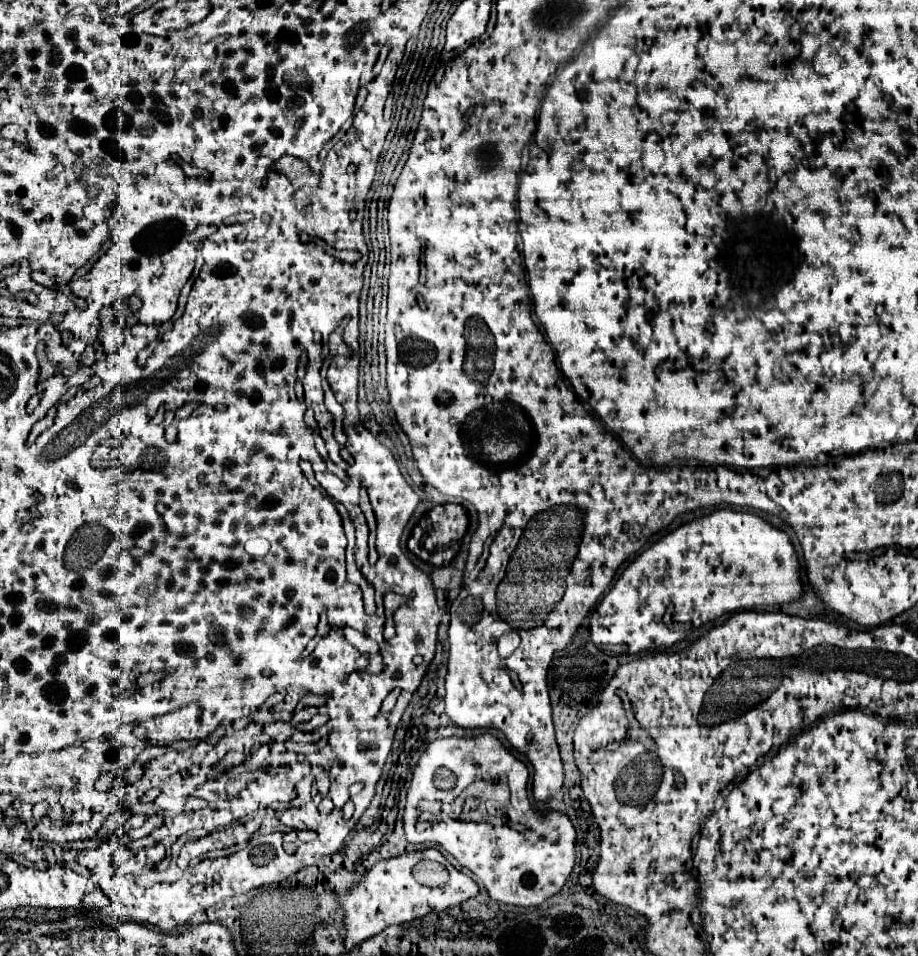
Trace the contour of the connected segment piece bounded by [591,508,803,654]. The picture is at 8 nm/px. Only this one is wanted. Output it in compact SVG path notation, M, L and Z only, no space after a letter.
M721 508L695 518L689 524L681 524L681 528L675 528L671 534L663 536L659 542L643 550L623 570L619 580L591 614L591 638L595 646L601 648L625 646L627 654L653 652L657 648L673 648L683 640L683 634L679 636L665 632L667 610L671 610L671 622L691 622L695 628L701 628L703 624L717 620L729 612L751 610L755 606L791 604L801 596L801 564L791 538L783 530L775 528L755 514Z

